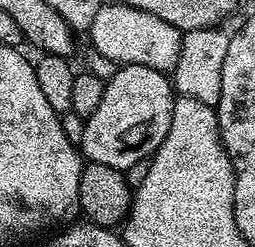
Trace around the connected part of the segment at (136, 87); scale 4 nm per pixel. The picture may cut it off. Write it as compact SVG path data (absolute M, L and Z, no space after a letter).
M141 64L120 65L106 84L105 96L101 96L101 104L97 104L97 112L86 118L81 153L87 162L105 164L109 168L124 172L138 161L150 159L155 149L165 140L177 95L173 89L172 79L164 71L145 68Z

